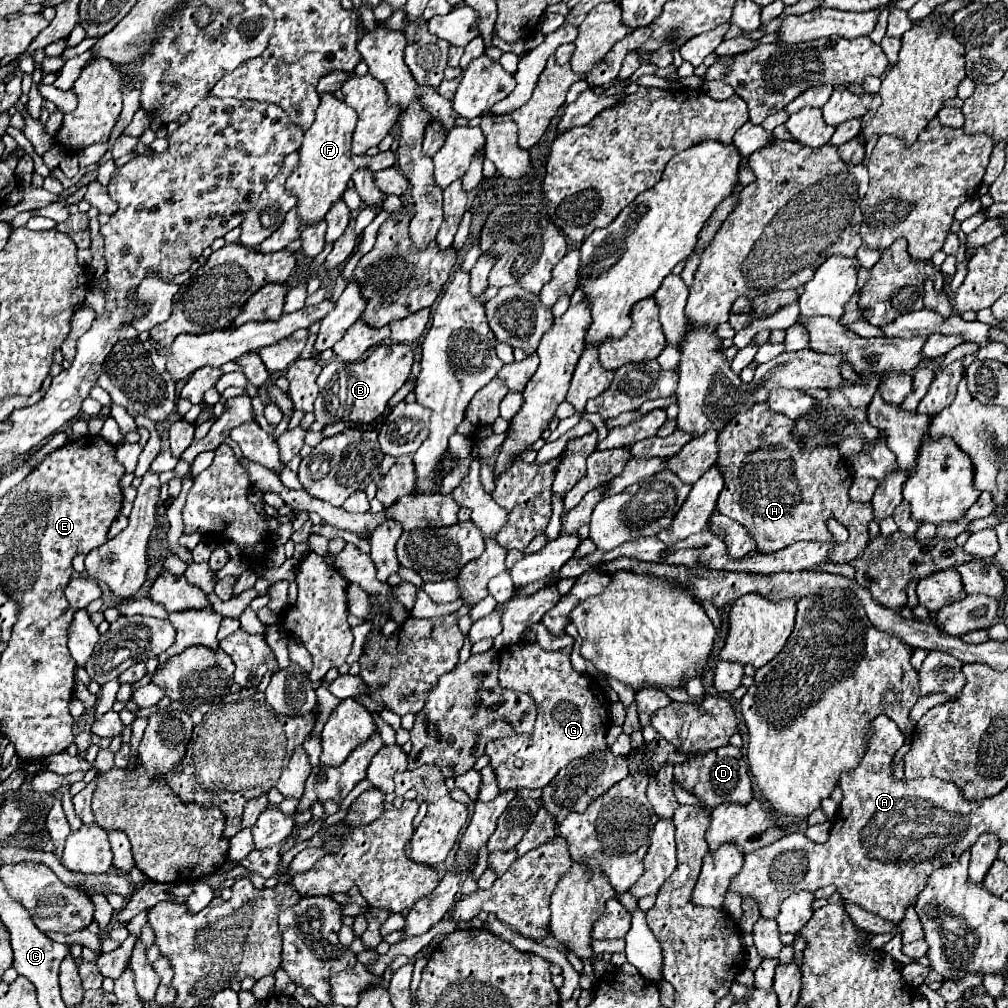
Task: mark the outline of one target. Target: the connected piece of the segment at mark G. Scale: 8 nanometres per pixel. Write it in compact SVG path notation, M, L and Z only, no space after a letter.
M521 641L503 647L499 651L499 685L531 695L537 705L537 721L531 735L499 739L489 743L485 749L487 755L493 757L491 767L495 771L499 791L511 791L521 787L543 789L569 761L585 757L593 751L607 749L605 735L609 729L609 703L605 699L605 693L595 679L573 671L569 655L571 655L571 647L563 647L559 651L545 651L539 647L539 643L521 643Z

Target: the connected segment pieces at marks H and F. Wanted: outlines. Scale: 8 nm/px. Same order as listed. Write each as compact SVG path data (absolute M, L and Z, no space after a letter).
M761 403L761 405L751 407L747 413L737 415L727 425L727 429L723 429L719 433L717 467L723 473L725 487L719 493L717 511L721 515L727 515L729 519L745 525L747 533L755 541L755 547L757 547L755 551L759 551L759 553L775 553L795 541L821 541L821 543L833 541L831 533L825 529L825 521L829 517L835 517L847 527L849 539L843 545L835 545L831 557L827 557L825 563L849 563L855 557L861 557L863 549L867 547L867 541L869 541L867 525L873 521L871 505L849 499L853 471L835 445L825 443L825 445L815 447L813 451L805 451L803 439L795 437L793 429L795 429L795 421L791 421L789 417L785 417L781 413L771 411L767 403Z
M331 93L321 95L321 105L317 109L315 123L305 133L303 145L299 149L301 163L289 175L289 179L285 183L289 193L293 193L297 197L297 213L299 213L299 221L301 221L301 227L299 227L301 231L307 225L315 225L315 221L321 221L327 215L327 211L333 207L333 203L341 199L351 175L357 169L371 167L373 171L379 171L383 167L395 165L395 157L391 151L379 153L379 155L371 157L371 161L367 155L353 155L351 153L351 135L353 135L355 123L357 123L355 109L351 109L349 105L339 101Z

